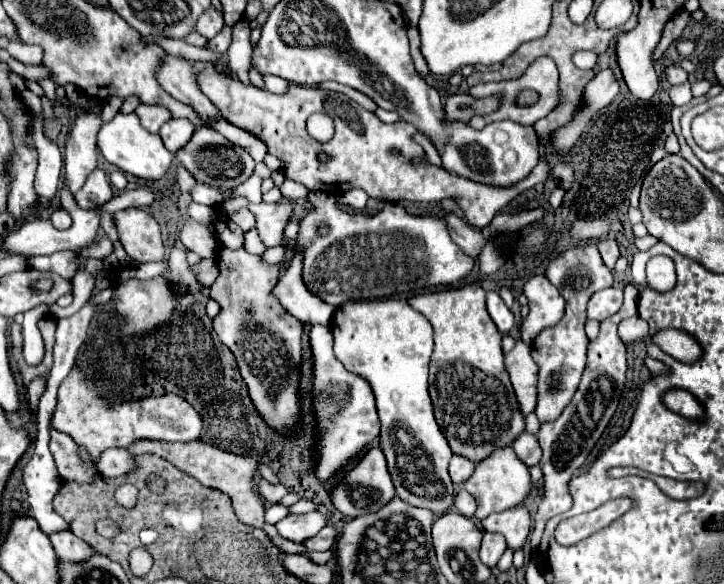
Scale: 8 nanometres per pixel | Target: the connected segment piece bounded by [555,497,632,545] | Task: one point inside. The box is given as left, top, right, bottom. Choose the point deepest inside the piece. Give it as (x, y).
(571, 531)

